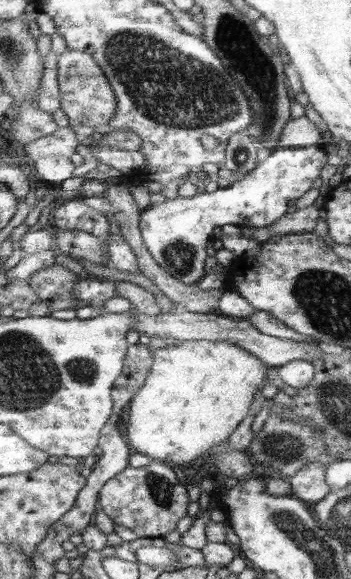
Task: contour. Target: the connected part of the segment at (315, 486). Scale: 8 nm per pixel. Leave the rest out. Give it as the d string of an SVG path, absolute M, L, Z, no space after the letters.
M315 462L305 466L299 474L295 474L291 479L293 496L311 503L327 498L333 490L332 486L327 484L327 467L331 464L333 462Z

